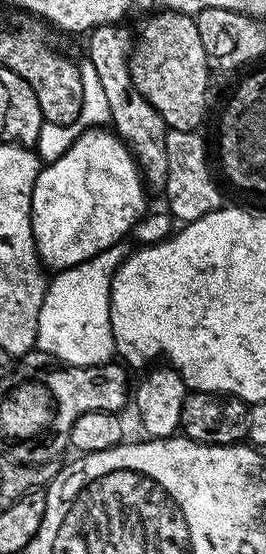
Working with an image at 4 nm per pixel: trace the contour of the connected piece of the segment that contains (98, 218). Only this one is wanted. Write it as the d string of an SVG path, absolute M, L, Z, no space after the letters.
M108 128L84 130L59 159L42 167L31 191L31 231L41 264L49 271L70 269L104 249L122 244L133 224L137 220L138 224L146 212L145 193L147 185L143 180L143 170L133 150Z

